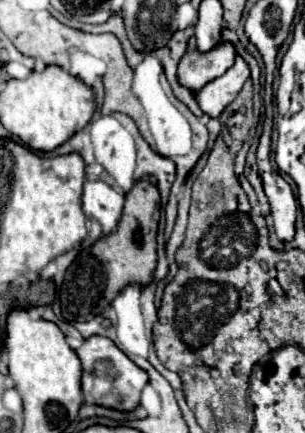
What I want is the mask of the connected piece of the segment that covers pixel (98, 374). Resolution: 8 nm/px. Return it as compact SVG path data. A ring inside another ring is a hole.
M92 336L82 344L82 348L78 348L76 354L84 370L82 392L86 404L106 406L120 412L132 412L138 408L142 388L148 384L148 374L142 368L138 368L110 338Z

